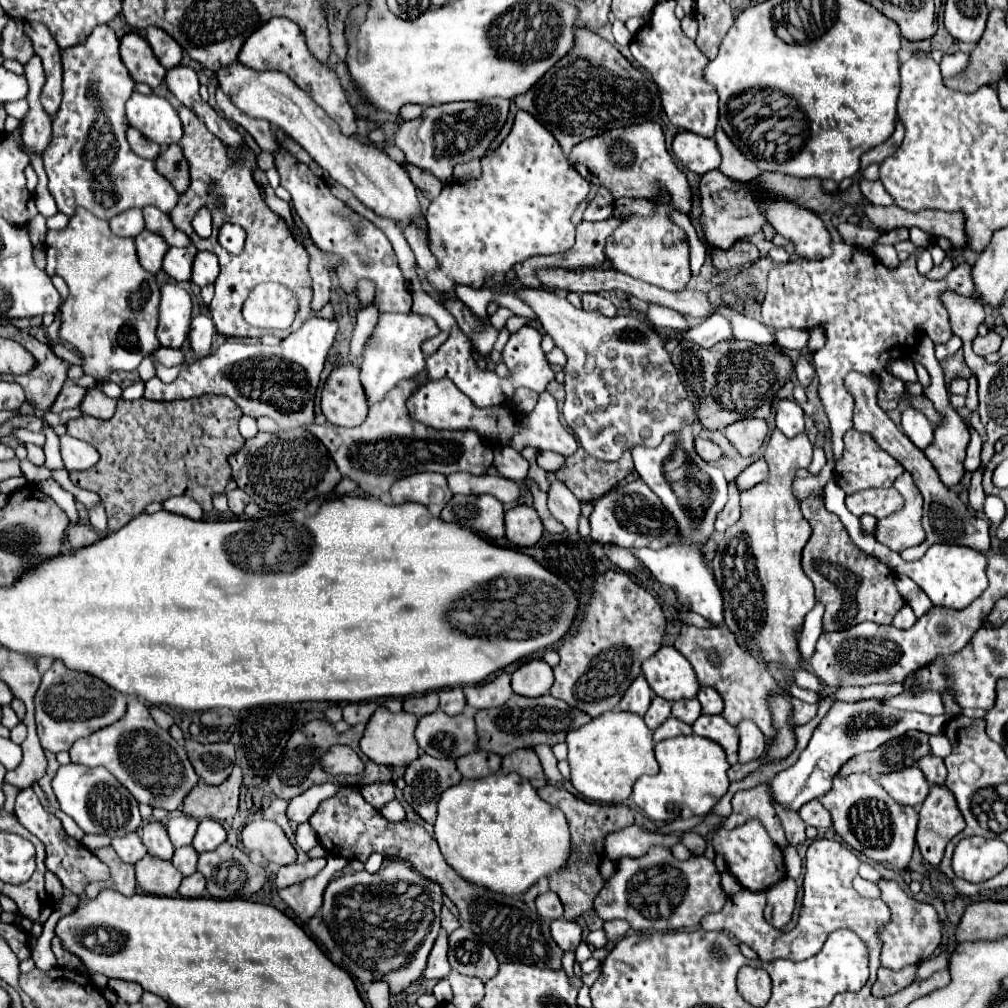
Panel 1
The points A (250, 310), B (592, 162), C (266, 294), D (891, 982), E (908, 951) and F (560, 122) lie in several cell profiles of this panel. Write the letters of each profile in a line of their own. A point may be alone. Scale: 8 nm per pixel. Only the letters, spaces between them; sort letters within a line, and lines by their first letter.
A C
B
D
E
F

